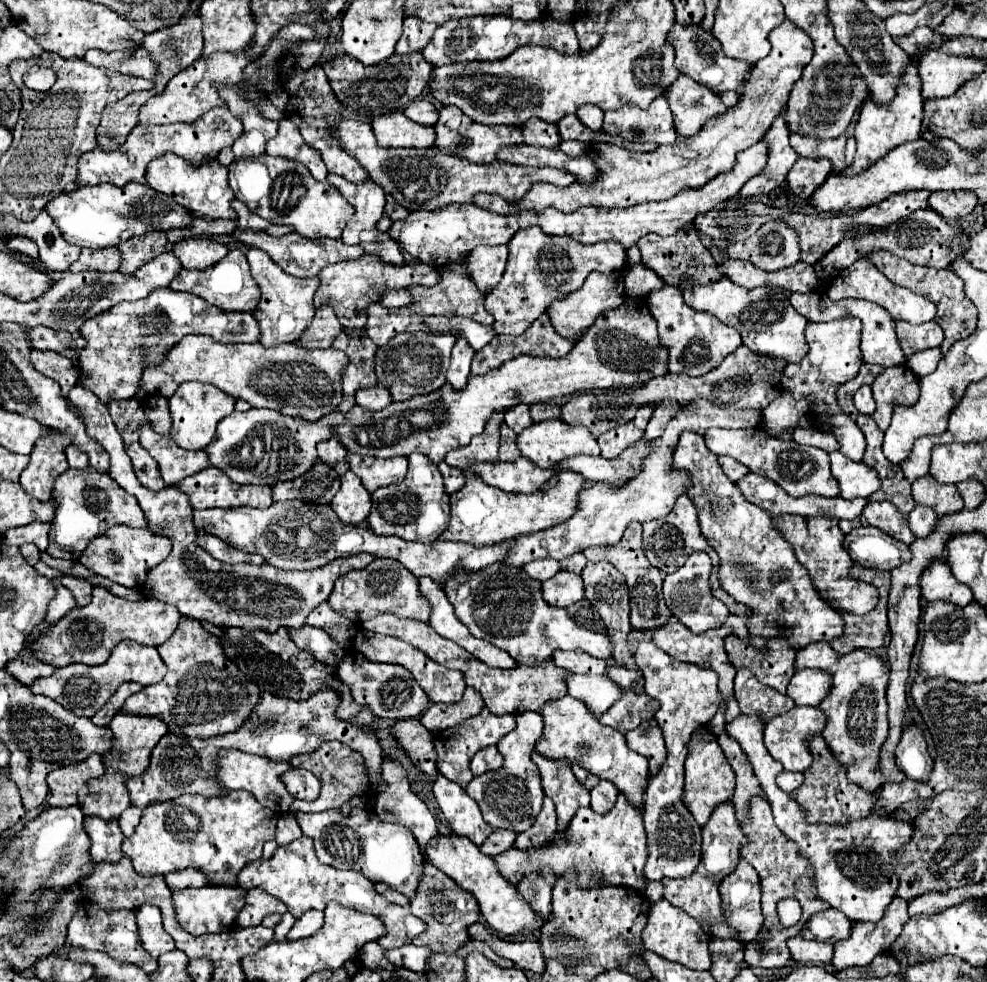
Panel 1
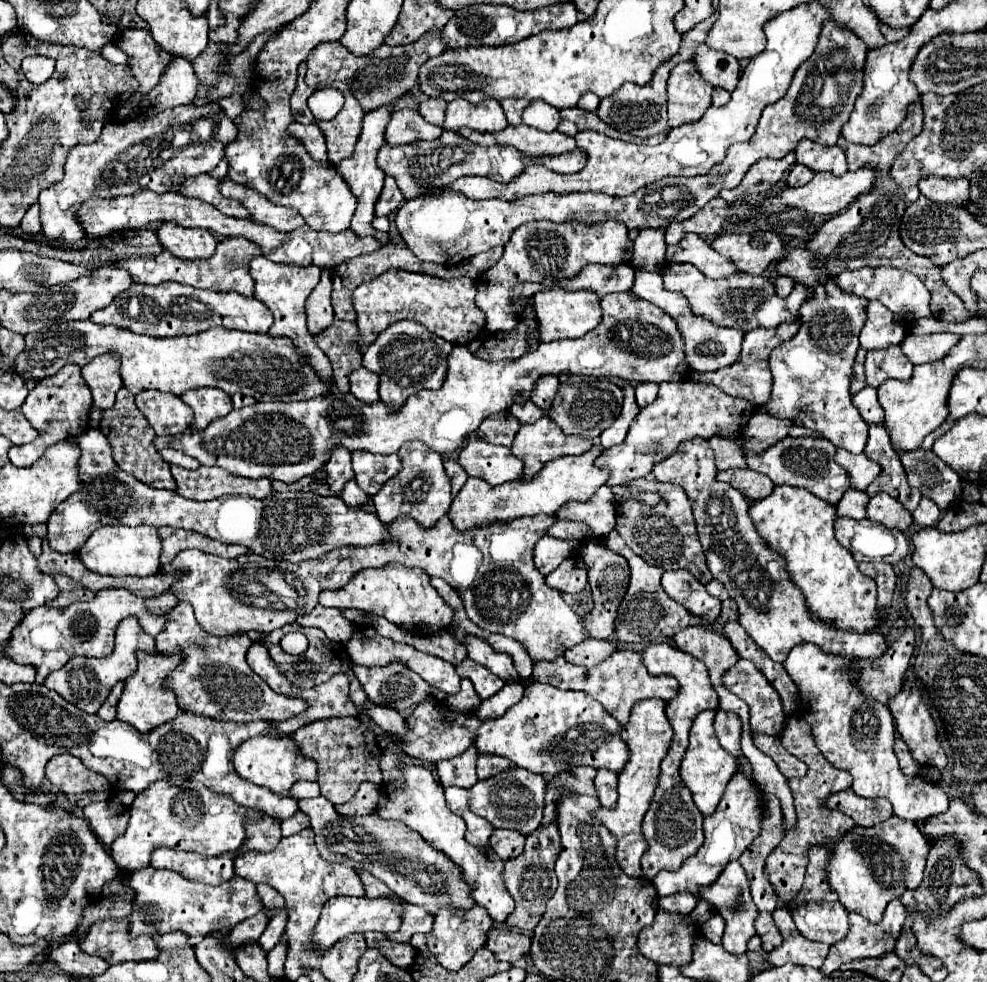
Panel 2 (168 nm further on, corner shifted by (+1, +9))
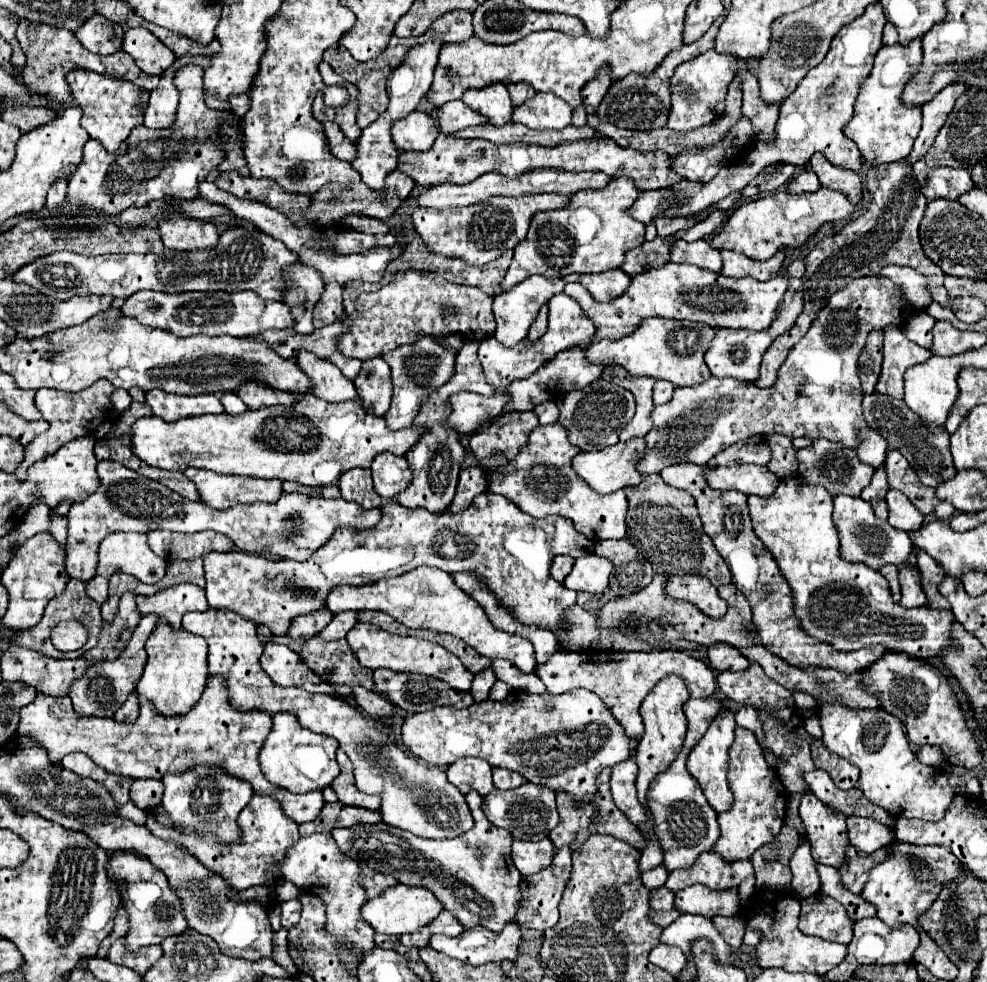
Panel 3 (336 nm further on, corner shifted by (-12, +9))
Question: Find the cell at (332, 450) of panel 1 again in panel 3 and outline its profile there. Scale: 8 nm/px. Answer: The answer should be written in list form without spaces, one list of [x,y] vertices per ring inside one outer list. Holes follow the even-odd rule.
[[[351,469],[343,473],[339,481],[339,489],[343,499],[355,501],[363,509],[375,509],[383,505],[383,499],[373,489],[371,469]]]

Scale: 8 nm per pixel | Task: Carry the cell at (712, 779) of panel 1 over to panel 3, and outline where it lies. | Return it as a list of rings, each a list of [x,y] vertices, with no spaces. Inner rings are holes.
[[[719,713],[713,723],[709,725],[707,733],[699,739],[699,743],[691,749],[689,753],[689,759],[687,759],[687,769],[689,773],[697,779],[697,783],[701,785],[703,789],[703,795],[707,797],[709,805],[721,813],[721,811],[727,811],[731,809],[733,805],[733,793],[729,789],[729,783],[727,783],[727,765],[729,765],[729,747],[731,747],[731,741],[733,741],[733,729],[735,729],[735,721],[733,721],[733,713]]]

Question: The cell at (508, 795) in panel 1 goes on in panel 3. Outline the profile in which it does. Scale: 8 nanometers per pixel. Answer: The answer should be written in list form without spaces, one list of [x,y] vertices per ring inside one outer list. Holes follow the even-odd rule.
[[[525,783],[511,791],[499,791],[499,789],[491,791],[483,799],[483,811],[493,825],[507,829],[513,835],[513,839],[519,839],[519,841],[541,841],[549,837],[549,833],[559,823],[559,815],[555,807],[555,793],[547,787],[533,785],[533,783]]]

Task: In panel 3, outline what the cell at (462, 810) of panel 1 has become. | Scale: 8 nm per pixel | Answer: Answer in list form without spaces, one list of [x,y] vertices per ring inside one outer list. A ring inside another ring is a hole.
[[[471,791],[465,799],[467,799],[467,805],[469,805],[472,817],[475,819],[475,827],[457,839],[443,839],[443,841],[441,839],[421,839],[409,831],[395,829],[395,827],[385,825],[385,823],[355,825],[355,827],[347,827],[347,829],[337,827],[331,831],[331,835],[337,841],[339,849],[343,849],[343,853],[349,855],[351,859],[359,861],[359,865],[367,865],[367,867],[377,869],[381,873],[393,875],[403,885],[427,887],[429,891],[433,891],[439,897],[439,901],[443,901],[445,909],[451,911],[467,929],[481,925],[493,933],[501,933],[501,929],[507,923],[515,921],[515,913],[519,911],[521,873],[515,869],[515,865],[511,861],[513,837],[505,829],[499,829],[491,821],[487,821],[487,817],[481,809],[483,797],[479,797],[479,793]]]

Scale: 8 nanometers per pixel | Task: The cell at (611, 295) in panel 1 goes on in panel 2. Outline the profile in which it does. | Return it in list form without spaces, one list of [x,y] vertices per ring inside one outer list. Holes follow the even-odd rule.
[[[554,287],[548,291],[540,291],[534,295],[534,311],[538,319],[540,341],[556,341],[556,339],[576,339],[586,331],[594,329],[600,323],[600,297],[590,293],[590,289],[568,291],[562,287]]]

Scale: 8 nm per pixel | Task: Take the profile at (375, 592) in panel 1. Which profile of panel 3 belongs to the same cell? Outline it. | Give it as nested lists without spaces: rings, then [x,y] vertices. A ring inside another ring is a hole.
[[[417,567],[395,579],[381,579],[377,583],[361,587],[337,585],[327,597],[327,607],[335,615],[343,611],[361,611],[361,609],[383,611],[407,627],[431,629],[437,633],[455,635],[473,649],[477,649],[477,653],[481,653],[483,657],[509,659],[525,673],[531,673],[537,667],[533,645],[527,639],[495,629],[485,611],[479,609],[479,603],[467,597],[467,593],[463,593],[461,589],[457,589],[453,575],[435,567]]]

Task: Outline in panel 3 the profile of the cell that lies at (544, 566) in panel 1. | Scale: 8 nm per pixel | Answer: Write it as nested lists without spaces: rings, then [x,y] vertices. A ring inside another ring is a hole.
[[[557,555],[551,565],[551,577],[563,583],[563,579],[571,573],[571,569],[573,569],[573,559],[569,555]]]

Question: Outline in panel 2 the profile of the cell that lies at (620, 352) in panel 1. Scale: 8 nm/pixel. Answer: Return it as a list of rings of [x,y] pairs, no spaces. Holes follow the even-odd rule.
[[[630,291],[602,297],[600,307],[602,321],[586,335],[578,339],[540,343],[538,349],[528,351],[518,359],[486,361],[474,357],[464,345],[454,345],[448,357],[444,385],[438,391],[418,391],[408,397],[398,411],[384,405],[384,401],[364,403],[352,393],[342,395],[338,391],[308,401],[254,403],[250,407],[234,409],[226,417],[214,419],[202,431],[186,429],[184,433],[174,435],[174,449],[182,449],[186,455],[198,459],[200,465],[216,465],[232,475],[294,483],[316,473],[328,461],[334,445],[344,445],[350,451],[362,449],[390,455],[398,453],[404,443],[418,439],[434,453],[454,453],[486,417],[510,409],[516,401],[528,401],[534,385],[544,375],[604,375],[638,383],[686,381],[690,377],[680,331],[660,307]]]

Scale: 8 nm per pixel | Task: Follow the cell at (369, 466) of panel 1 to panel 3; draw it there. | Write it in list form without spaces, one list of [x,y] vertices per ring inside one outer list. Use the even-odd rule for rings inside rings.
[[[379,453],[373,459],[371,471],[373,471],[375,491],[385,499],[391,499],[401,491],[405,491],[413,479],[407,459],[397,457],[393,453]]]

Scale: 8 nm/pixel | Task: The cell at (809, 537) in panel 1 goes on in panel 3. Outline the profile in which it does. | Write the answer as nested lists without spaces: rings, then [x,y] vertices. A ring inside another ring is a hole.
[[[787,479],[779,483],[771,497],[749,497],[747,507],[755,535],[771,551],[781,569],[781,575],[785,575],[793,591],[795,617],[807,635],[829,643],[839,651],[857,651],[871,645],[883,645],[889,651],[903,651],[917,659],[939,657],[943,649],[957,645],[951,639],[951,625],[955,623],[951,611],[931,607],[905,609],[893,601],[889,583],[881,573],[869,569],[863,563],[849,563],[839,557],[839,535],[831,519],[833,501],[827,489],[819,485],[807,485],[803,479]]]

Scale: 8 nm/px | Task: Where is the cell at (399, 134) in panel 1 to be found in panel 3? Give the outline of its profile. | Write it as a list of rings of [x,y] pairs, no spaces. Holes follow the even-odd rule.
[[[413,111],[407,117],[395,121],[395,125],[391,125],[393,143],[401,153],[427,151],[427,149],[431,149],[437,135],[439,135],[439,131],[433,125],[433,119],[419,111]]]

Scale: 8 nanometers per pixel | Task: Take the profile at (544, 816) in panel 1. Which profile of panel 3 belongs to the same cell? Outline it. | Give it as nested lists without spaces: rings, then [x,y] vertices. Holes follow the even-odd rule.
[[[563,847],[557,851],[553,863],[531,875],[531,877],[525,877],[523,883],[521,883],[521,895],[523,895],[523,905],[517,913],[517,923],[523,925],[523,927],[529,927],[529,929],[537,929],[537,931],[545,931],[545,929],[551,929],[557,921],[559,921],[559,901],[561,901],[561,895],[563,895],[563,889],[569,881],[569,873],[571,873],[571,851],[569,847]]]

